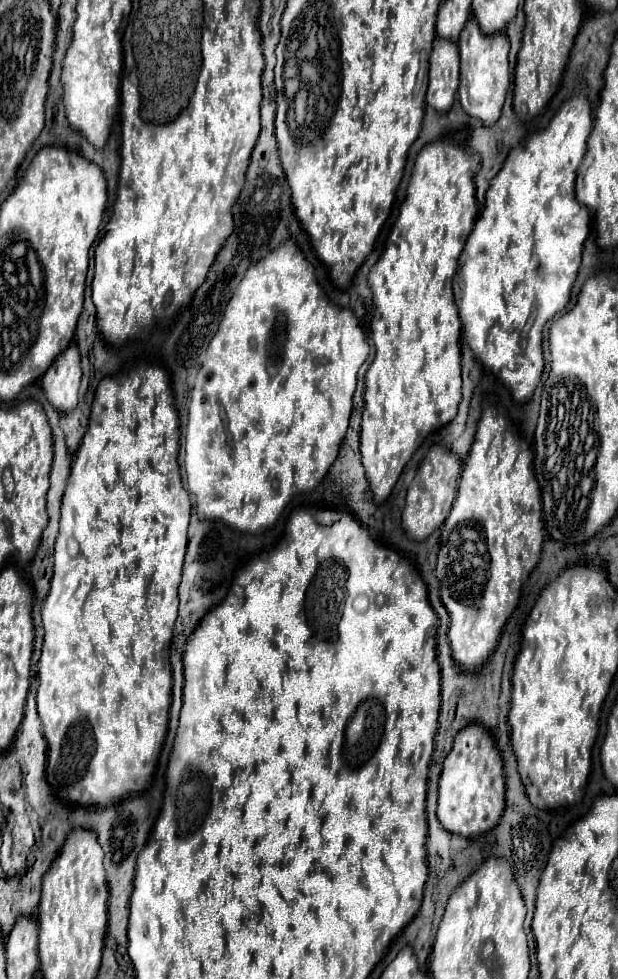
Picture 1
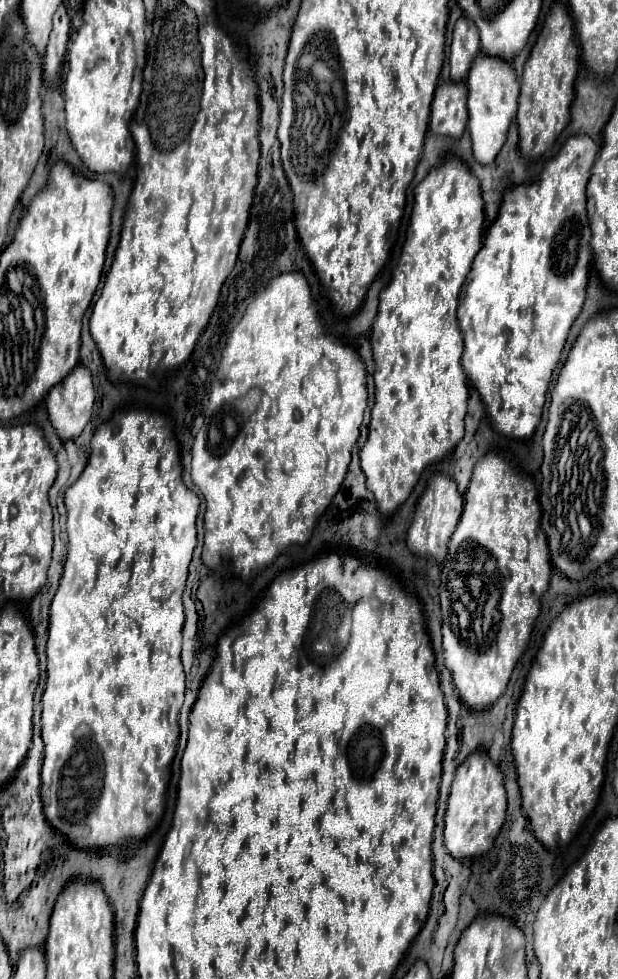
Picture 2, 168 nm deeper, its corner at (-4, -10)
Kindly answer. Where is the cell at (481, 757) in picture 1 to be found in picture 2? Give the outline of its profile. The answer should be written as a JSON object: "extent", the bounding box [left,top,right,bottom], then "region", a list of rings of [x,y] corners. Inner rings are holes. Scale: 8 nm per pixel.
{"extent":[445,753,507,859],"region":[[[471,753],[455,771],[445,813],[445,847],[455,859],[483,855],[495,841],[505,823],[507,797],[503,787],[503,773],[489,759],[487,753]]]}

